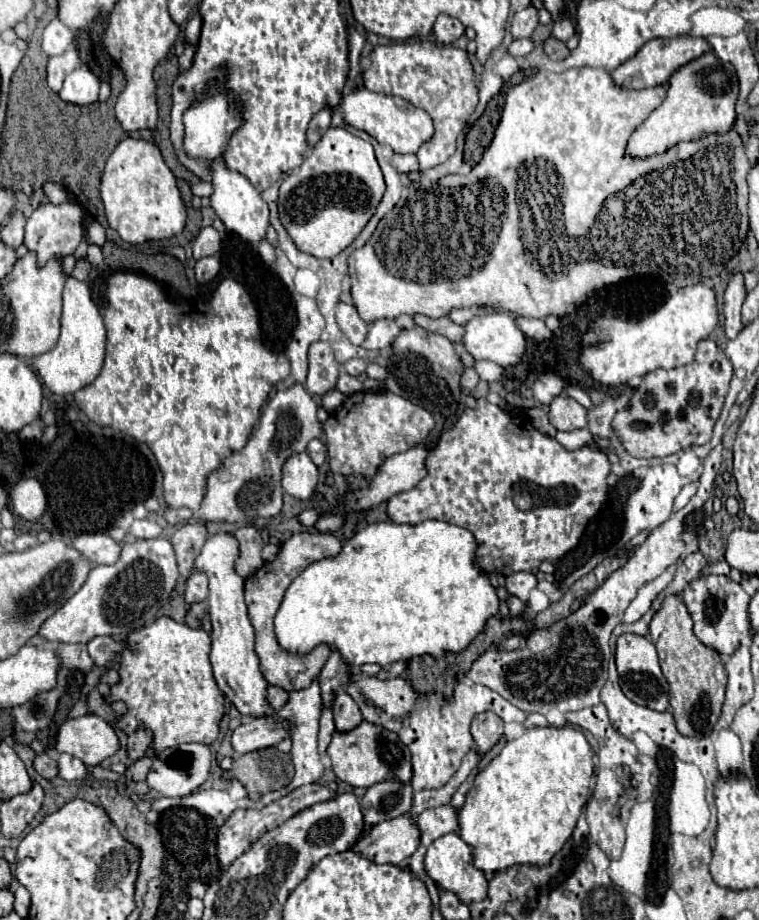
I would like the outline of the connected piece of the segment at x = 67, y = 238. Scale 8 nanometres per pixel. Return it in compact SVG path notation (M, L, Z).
M41 203L33 215L27 219L25 225L25 245L27 249L33 249L37 253L37 263L45 265L51 257L61 257L61 255L73 255L77 245L83 239L81 231L81 221L83 221L83 209L75 203Z

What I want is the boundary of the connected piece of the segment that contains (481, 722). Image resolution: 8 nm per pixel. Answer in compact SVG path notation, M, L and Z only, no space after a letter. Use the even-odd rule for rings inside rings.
M491 711L475 715L471 723L471 735L475 739L475 749L479 753L487 753L503 735L503 721Z

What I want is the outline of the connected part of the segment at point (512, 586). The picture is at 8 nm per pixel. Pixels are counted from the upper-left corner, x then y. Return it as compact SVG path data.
M511 573L507 575L507 591L517 595L523 603L529 599L529 591L537 585L537 577L533 573Z

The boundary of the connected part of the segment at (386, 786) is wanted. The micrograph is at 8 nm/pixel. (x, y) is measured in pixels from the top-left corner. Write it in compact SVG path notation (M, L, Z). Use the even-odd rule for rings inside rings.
M383 781L371 785L361 799L361 809L367 825L395 819L409 813L413 807L413 787L399 781Z

